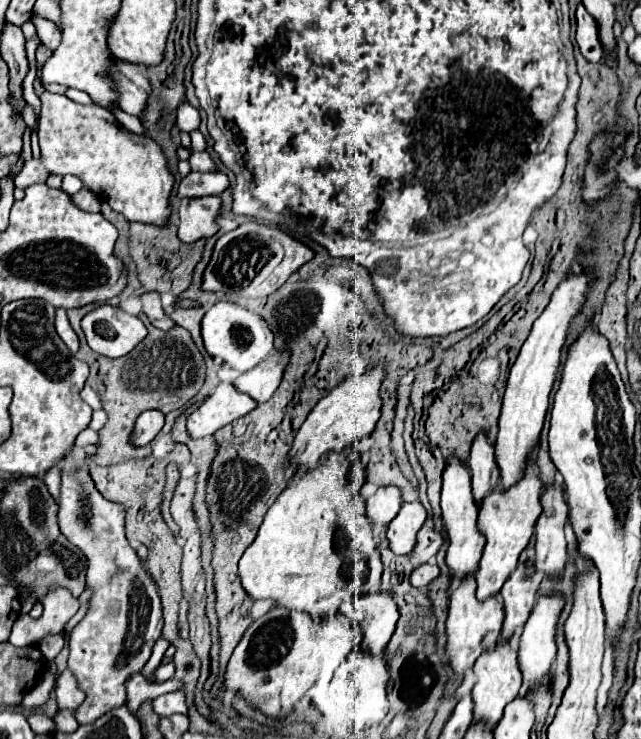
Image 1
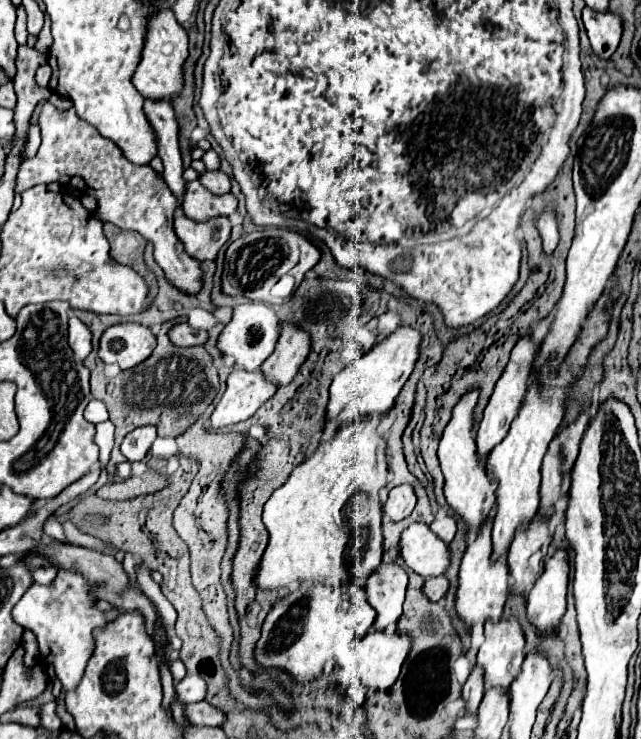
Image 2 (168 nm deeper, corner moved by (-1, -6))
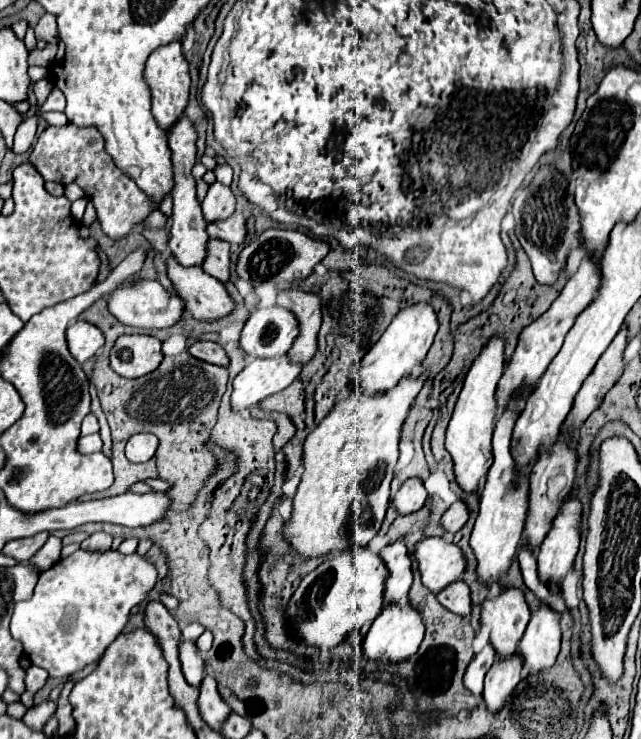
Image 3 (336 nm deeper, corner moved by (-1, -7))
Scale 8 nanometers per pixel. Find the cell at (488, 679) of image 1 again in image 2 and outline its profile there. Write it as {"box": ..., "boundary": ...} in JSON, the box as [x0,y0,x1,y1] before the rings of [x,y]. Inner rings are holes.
{"box":[476,617,524,691],"boundary":[[[514,617],[484,625],[484,643],[476,665],[484,671],[484,687],[510,691],[512,681],[522,671],[524,635]]]}

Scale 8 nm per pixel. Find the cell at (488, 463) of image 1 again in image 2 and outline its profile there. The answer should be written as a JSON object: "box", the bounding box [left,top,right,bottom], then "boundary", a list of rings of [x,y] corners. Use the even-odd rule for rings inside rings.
{"box":[476,337,540,457],"boundary":[[[522,337],[518,341],[518,345],[514,347],[512,351],[512,357],[510,357],[510,363],[508,367],[504,369],[500,381],[496,383],[496,389],[484,409],[484,419],[478,427],[478,435],[476,435],[476,445],[478,445],[478,457],[486,457],[490,455],[490,451],[502,443],[502,439],[508,435],[510,431],[510,425],[514,421],[514,417],[518,415],[518,409],[522,405],[522,399],[526,395],[526,389],[528,389],[528,381],[530,381],[530,375],[532,375],[532,361],[536,357],[536,351],[540,347],[540,337]]]}

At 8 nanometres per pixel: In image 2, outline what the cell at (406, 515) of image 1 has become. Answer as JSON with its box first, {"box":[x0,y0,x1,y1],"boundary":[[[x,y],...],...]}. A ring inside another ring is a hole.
{"box":[400,523,448,577],"boundary":[[[412,523],[402,531],[400,555],[422,577],[438,577],[448,567],[448,547],[426,523]]]}

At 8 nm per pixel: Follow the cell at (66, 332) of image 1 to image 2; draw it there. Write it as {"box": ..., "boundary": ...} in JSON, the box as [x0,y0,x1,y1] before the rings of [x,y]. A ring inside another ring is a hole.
{"box":[68,313,92,361],"boundary":[[[70,313],[70,321],[68,321],[68,343],[74,351],[74,355],[82,361],[88,357],[88,353],[92,351],[92,345],[90,345],[90,331],[88,327],[78,319],[74,317],[74,313]]]}

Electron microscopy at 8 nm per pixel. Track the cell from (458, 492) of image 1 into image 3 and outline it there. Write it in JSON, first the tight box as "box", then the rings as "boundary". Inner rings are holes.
{"box":[446,334,506,492],"boundary":[[[502,334],[492,336],[484,344],[482,352],[478,354],[478,358],[474,360],[474,364],[470,366],[470,370],[464,378],[464,386],[462,386],[458,404],[456,404],[452,420],[448,424],[446,450],[450,452],[452,460],[454,460],[456,480],[464,492],[476,492],[480,488],[480,480],[486,476],[486,472],[490,470],[490,464],[492,464],[492,432],[494,432],[494,418],[496,418],[496,410],[498,410],[496,388],[498,388],[498,380],[506,368],[504,348],[506,348],[506,338]]]}

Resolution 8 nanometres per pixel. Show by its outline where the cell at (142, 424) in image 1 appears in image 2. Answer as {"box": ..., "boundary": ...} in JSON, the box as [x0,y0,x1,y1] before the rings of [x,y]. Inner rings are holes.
{"box":[120,425,156,463],"boundary":[[[154,425],[138,427],[124,437],[124,441],[120,445],[120,451],[130,463],[132,461],[142,461],[154,439],[156,439],[156,427]]]}

